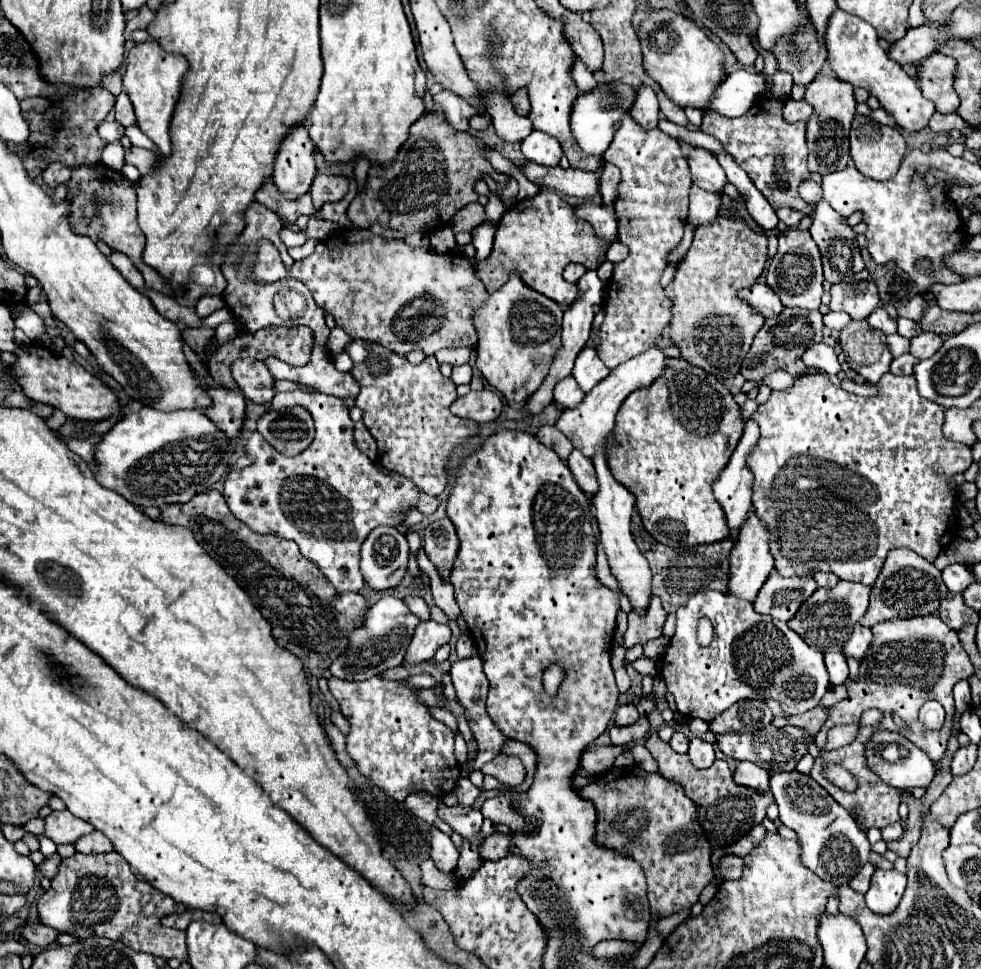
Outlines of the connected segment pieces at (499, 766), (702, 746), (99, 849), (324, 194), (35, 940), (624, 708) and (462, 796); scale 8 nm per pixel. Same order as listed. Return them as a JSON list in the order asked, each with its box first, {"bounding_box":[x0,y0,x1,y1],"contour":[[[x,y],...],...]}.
[{"bounding_box":[480,755,526,787],"contour":[[[498,755],[494,761],[486,763],[480,771],[486,771],[486,775],[492,775],[494,779],[498,779],[500,783],[504,783],[508,787],[522,785],[522,781],[526,777],[522,761],[514,755]]]},{"bounding_box":[688,739,716,769],"contour":[[[692,739],[690,749],[688,749],[688,757],[696,769],[706,769],[716,759],[714,757],[714,745],[708,741],[702,741],[702,739]]]},{"bounding_box":[74,831,112,853],"contour":[[[92,831],[90,835],[84,835],[82,839],[78,839],[78,843],[74,843],[78,853],[110,853],[112,851],[112,843],[106,835]]]},{"bounding_box":[310,173,348,211],"contour":[[[318,173],[310,195],[312,195],[312,205],[318,211],[324,203],[334,203],[340,201],[348,193],[348,179],[346,177],[334,177],[334,175],[324,175]]]},{"bounding_box":[20,923,58,949],"contour":[[[36,923],[36,925],[24,925],[20,929],[20,937],[26,939],[30,945],[38,945],[42,949],[46,949],[50,943],[56,941],[58,937],[58,931],[42,925],[42,923]]]},{"bounding_box":[614,705,640,727],"contour":[[[620,705],[620,707],[616,709],[614,723],[620,725],[620,727],[624,727],[624,725],[632,725],[638,717],[640,717],[640,715],[638,715],[638,711],[636,711],[634,705]]]},{"bounding_box":[454,779,482,805],"contour":[[[460,779],[458,785],[454,787],[454,793],[456,793],[456,797],[458,797],[460,803],[474,805],[474,801],[480,797],[482,791],[480,791],[478,787],[474,787],[474,785],[470,783],[470,779]]]}]

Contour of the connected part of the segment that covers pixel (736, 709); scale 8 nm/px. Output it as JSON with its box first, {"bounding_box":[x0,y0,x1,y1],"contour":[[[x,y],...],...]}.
{"bounding_box":[710,699,774,735],"contour":[[[744,699],[734,703],[722,715],[718,715],[710,723],[710,731],[714,735],[722,733],[754,733],[770,725],[774,719],[772,711],[764,701],[758,699]]]}

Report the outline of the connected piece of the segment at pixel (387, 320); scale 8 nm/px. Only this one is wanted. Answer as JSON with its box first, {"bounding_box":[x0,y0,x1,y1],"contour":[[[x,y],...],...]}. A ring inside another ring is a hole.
{"bounding_box":[254,229,486,355],"contour":[[[354,229],[320,241],[314,253],[302,261],[296,261],[286,269],[280,261],[280,253],[270,241],[262,241],[258,247],[258,261],[254,265],[254,275],[258,281],[274,283],[284,277],[300,279],[314,295],[318,307],[332,313],[336,325],[350,331],[354,339],[376,341],[398,355],[406,355],[414,349],[434,355],[444,347],[474,347],[478,335],[474,331],[474,311],[486,303],[486,289],[482,281],[474,275],[472,261],[460,251],[450,251],[444,255],[432,253],[428,249],[410,247],[404,239],[384,239],[374,235],[370,229]]]}

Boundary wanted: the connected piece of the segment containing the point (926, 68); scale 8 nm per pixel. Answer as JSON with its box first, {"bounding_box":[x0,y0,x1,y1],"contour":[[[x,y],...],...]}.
{"bounding_box":[916,53,960,113],"contour":[[[934,53],[934,55],[928,55],[926,59],[922,59],[920,63],[922,63],[922,71],[918,71],[916,79],[920,81],[922,93],[930,101],[934,101],[936,111],[954,113],[960,103],[958,95],[952,87],[954,69],[956,69],[954,59],[942,55],[942,53]]]}

